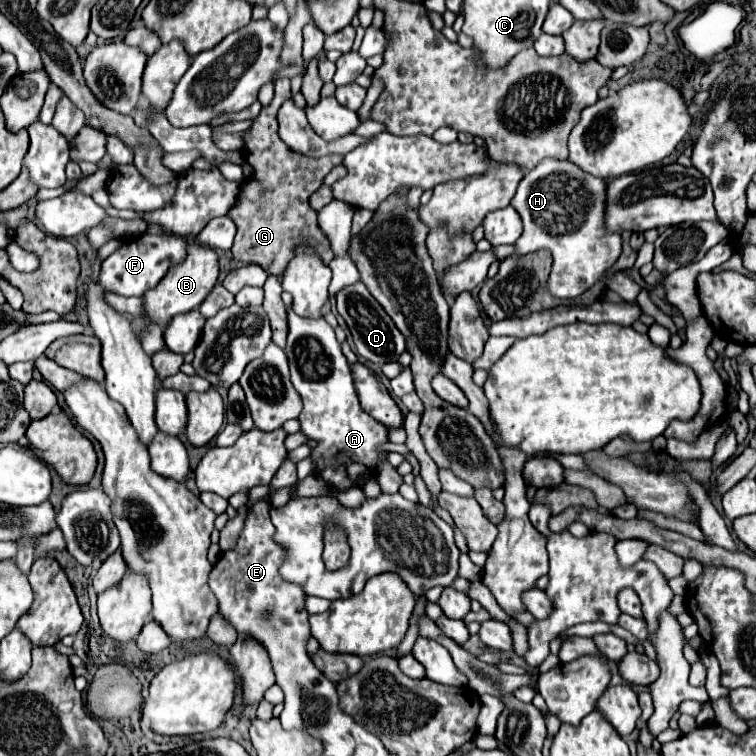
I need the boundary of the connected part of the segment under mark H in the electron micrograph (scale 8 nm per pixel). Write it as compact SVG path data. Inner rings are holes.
M544 158L522 178L512 198L512 206L524 222L524 232L516 242L516 252L522 256L546 248L554 256L548 286L556 298L580 296L594 286L622 254L620 234L608 232L604 222L606 180L580 170L570 160Z

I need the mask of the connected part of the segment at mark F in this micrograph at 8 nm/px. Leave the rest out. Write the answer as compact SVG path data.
M142 234L138 238L132 238L102 262L100 282L102 286L106 286L108 292L114 292L114 294L144 296L146 290L154 288L164 278L164 274L172 264L178 264L184 260L186 244L188 242L184 238L176 238L176 236Z

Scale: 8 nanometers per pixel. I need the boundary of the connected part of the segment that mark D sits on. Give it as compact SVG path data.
M356 282L354 286L348 286L346 290L342 290L336 296L336 308L338 314L346 320L356 350L364 360L376 362L376 364L384 364L384 362L392 362L396 360L402 350L404 350L404 338L400 334L400 330L394 326L394 322L388 318L388 314L378 306L378 302L374 302L374 298L370 298L370 292L366 290L366 286L362 286L362 282Z

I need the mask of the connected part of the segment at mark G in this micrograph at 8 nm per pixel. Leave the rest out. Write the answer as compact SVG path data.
M280 78L274 83L274 90L272 102L260 110L260 116L254 120L242 150L246 160L252 158L250 164L256 172L242 185L236 206L228 212L228 216L238 226L232 246L234 260L242 264L260 264L268 274L280 276L300 244L310 244L326 264L334 258L330 240L320 230L318 214L310 208L308 198L322 186L324 176L334 166L342 164L344 156L328 154L324 158L308 158L288 148L278 136L276 110L290 96L290 80Z

